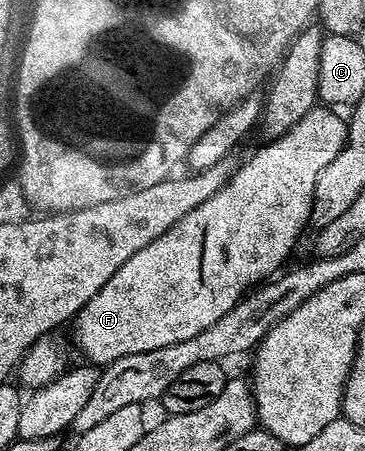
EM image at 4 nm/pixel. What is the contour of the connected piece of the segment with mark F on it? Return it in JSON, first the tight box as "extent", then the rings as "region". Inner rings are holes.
{"extent":[71,107,346,366],"region":[[[313,107],[307,114],[303,114],[303,118],[299,118],[299,122],[295,126],[291,126],[276,138],[270,139],[273,141],[263,145],[246,164],[244,161],[233,173],[233,177],[218,192],[211,194],[211,198],[207,198],[207,202],[195,206],[195,210],[191,210],[191,214],[187,214],[182,220],[175,222],[175,226],[171,226],[162,236],[155,238],[147,246],[143,246],[143,250],[139,250],[139,254],[131,254],[131,258],[127,258],[127,262],[123,262],[123,266],[119,266],[119,270],[115,270],[115,274],[111,274],[111,278],[107,278],[107,286],[103,286],[103,290],[99,290],[99,294],[95,294],[95,298],[91,298],[91,302],[87,302],[87,306],[79,309],[71,321],[73,336],[77,339],[77,348],[89,359],[86,361],[93,366],[104,366],[119,358],[127,358],[127,354],[143,354],[147,350],[159,350],[159,346],[171,346],[175,342],[184,342],[186,338],[195,338],[195,334],[199,334],[199,330],[207,330],[207,326],[211,326],[219,318],[223,318],[223,314],[227,314],[227,310],[231,310],[231,306],[238,304],[242,296],[246,295],[250,289],[260,285],[266,278],[272,277],[282,267],[280,264],[292,254],[301,227],[305,223],[307,225],[310,223],[313,215],[315,178],[319,178],[319,170],[323,170],[323,166],[327,166],[327,162],[331,162],[331,158],[335,158],[344,146],[346,127],[346,121],[338,116],[332,107]]]}

